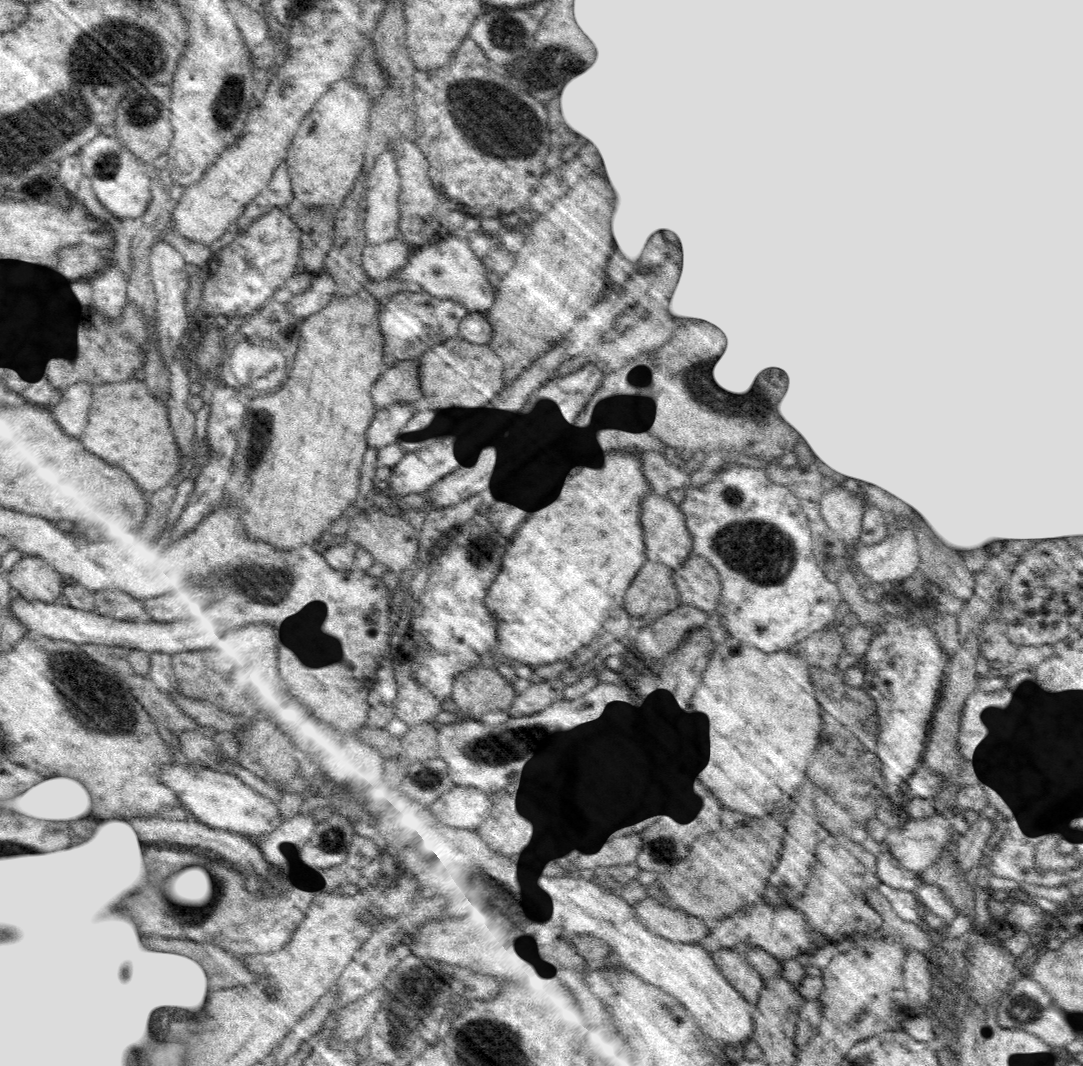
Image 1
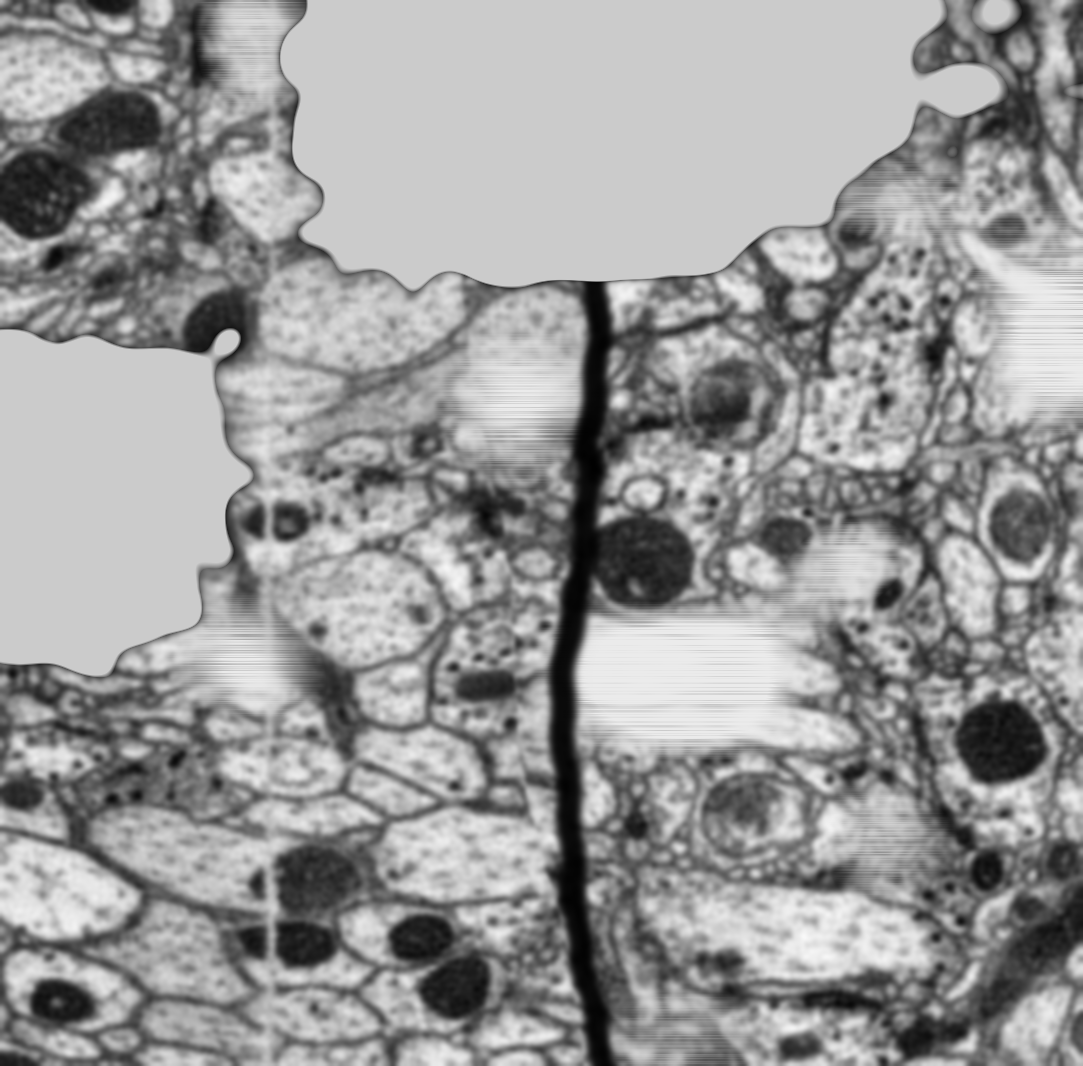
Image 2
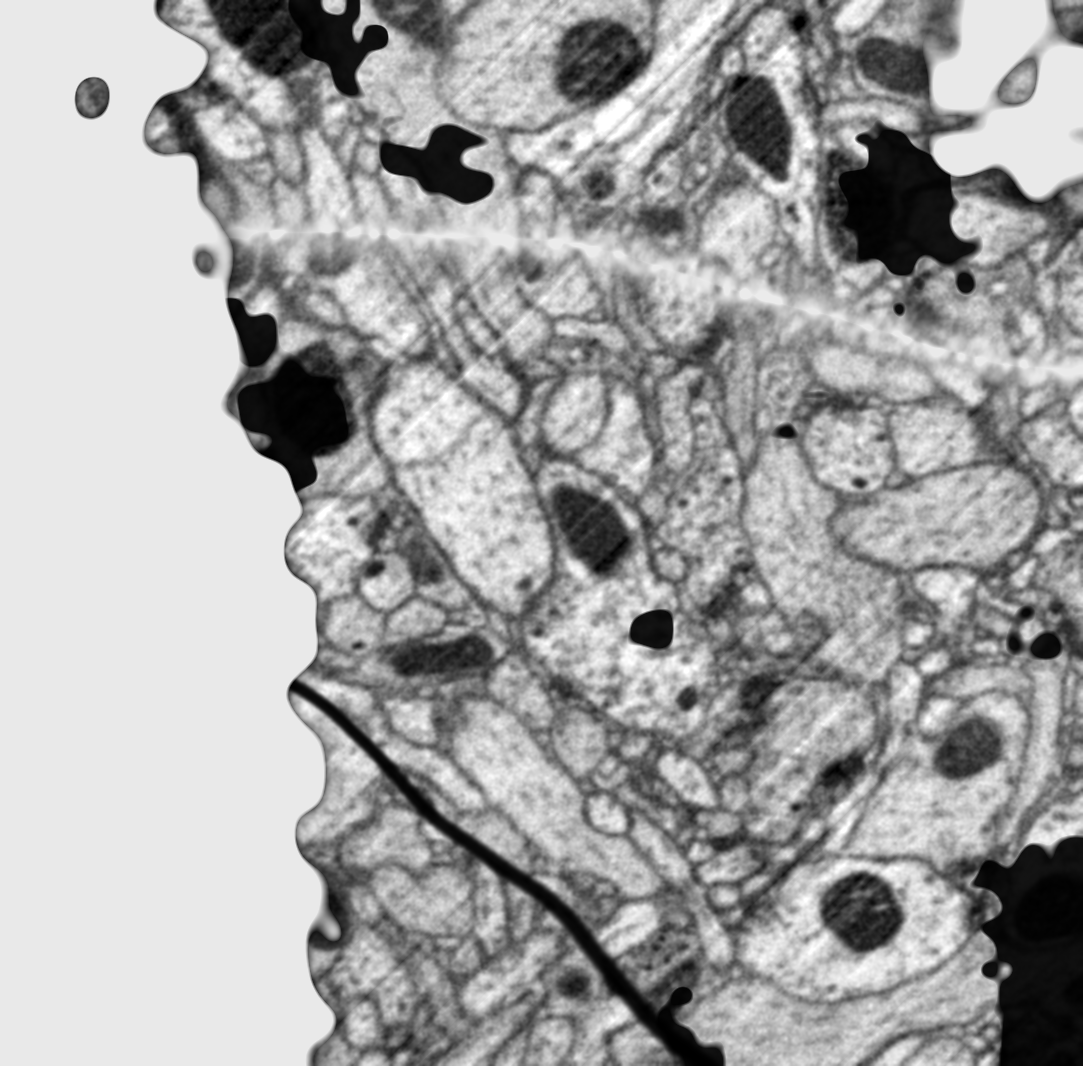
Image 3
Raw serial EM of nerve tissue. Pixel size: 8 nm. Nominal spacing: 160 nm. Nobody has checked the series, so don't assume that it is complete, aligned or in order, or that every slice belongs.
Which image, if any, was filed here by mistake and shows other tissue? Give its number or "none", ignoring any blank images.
2

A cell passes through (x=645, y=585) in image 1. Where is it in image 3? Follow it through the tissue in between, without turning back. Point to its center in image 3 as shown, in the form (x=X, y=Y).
(x=418, y=618)

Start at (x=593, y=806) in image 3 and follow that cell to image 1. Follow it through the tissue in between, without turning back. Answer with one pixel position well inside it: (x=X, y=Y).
(x=462, y=807)

